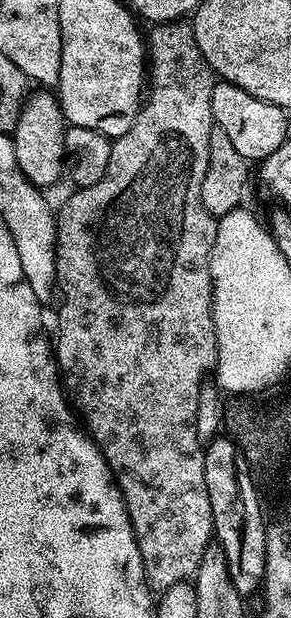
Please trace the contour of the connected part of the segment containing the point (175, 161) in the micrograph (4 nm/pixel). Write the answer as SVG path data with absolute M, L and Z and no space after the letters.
M185 19L172 20L169 24L155 24L149 30L151 32L150 36L148 32L148 80L149 83L150 80L154 83L154 89L151 92L149 89L130 129L111 143L111 156L108 158L103 177L94 185L74 190L74 193L63 202L62 209L57 209L56 212L54 283L57 295L62 295L62 305L58 308L56 363L69 403L76 409L94 445L102 451L106 465L122 492L134 536L138 539L146 582L151 589L164 590L168 586L187 583L197 574L200 560L204 558L206 547L212 543L214 536L212 506L208 502L208 482L204 482L206 454L203 441L198 438L196 410L200 406L202 389L207 383L206 375L209 372L211 375L218 366L218 339L214 325L214 283L210 273L210 255L216 242L218 222L215 216L204 210L204 202L200 202L200 182L204 182L204 170L208 170L208 138L216 127L212 114L212 90L216 77L208 66L204 54L200 54L200 46L196 46L193 23Z

